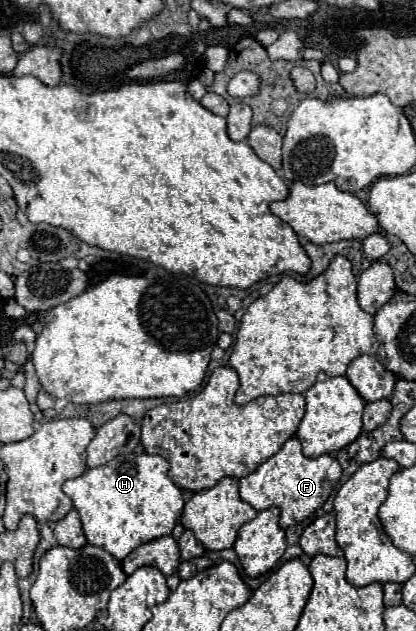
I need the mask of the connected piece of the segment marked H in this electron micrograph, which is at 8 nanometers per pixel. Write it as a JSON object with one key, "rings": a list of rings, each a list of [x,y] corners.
{"rings":[[[152,454],[116,456],[104,466],[88,468],[82,476],[64,482],[64,494],[68,494],[72,498],[74,508],[80,514],[86,540],[92,546],[104,548],[118,560],[124,560],[134,548],[138,548],[144,542],[172,534],[174,524],[180,518],[182,508],[184,508],[182,490],[176,488],[176,484],[168,478],[168,462],[162,456],[152,456]]]}

